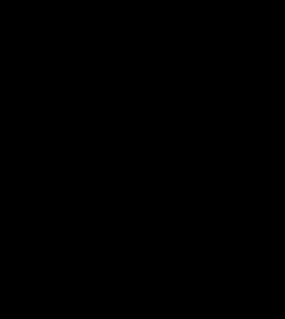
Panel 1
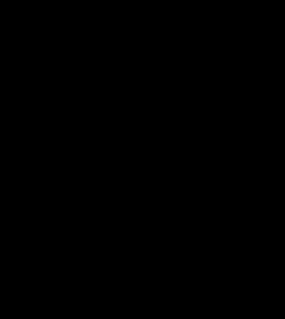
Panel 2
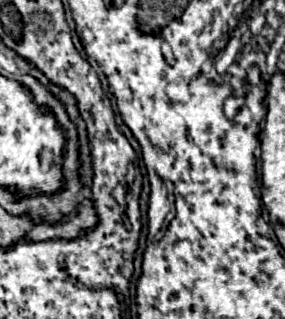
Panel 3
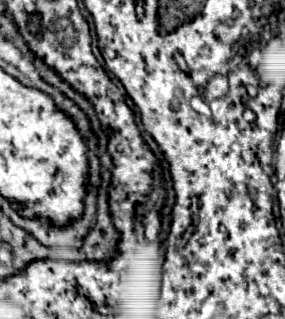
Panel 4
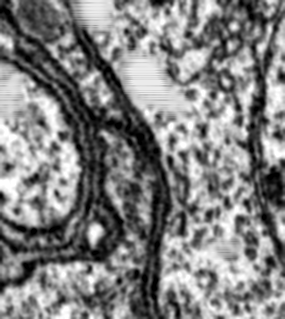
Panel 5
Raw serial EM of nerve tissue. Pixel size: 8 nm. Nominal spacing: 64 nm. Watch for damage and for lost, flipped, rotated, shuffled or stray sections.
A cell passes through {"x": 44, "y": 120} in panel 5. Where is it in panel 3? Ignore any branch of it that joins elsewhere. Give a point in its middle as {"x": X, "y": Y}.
{"x": 23, "y": 144}

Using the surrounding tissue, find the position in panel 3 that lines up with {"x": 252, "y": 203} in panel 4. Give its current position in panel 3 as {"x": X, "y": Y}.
{"x": 234, "y": 191}

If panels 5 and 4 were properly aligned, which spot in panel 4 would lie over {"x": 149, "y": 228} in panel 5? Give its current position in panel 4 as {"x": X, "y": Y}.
{"x": 161, "y": 246}

